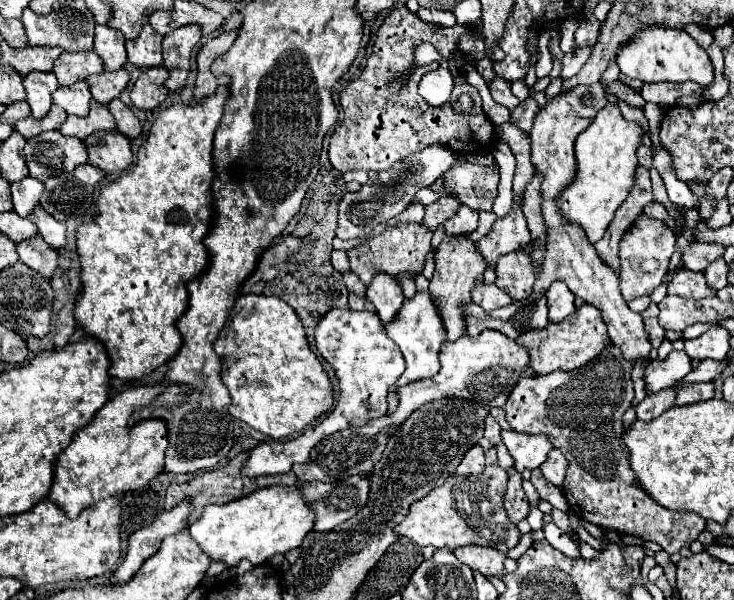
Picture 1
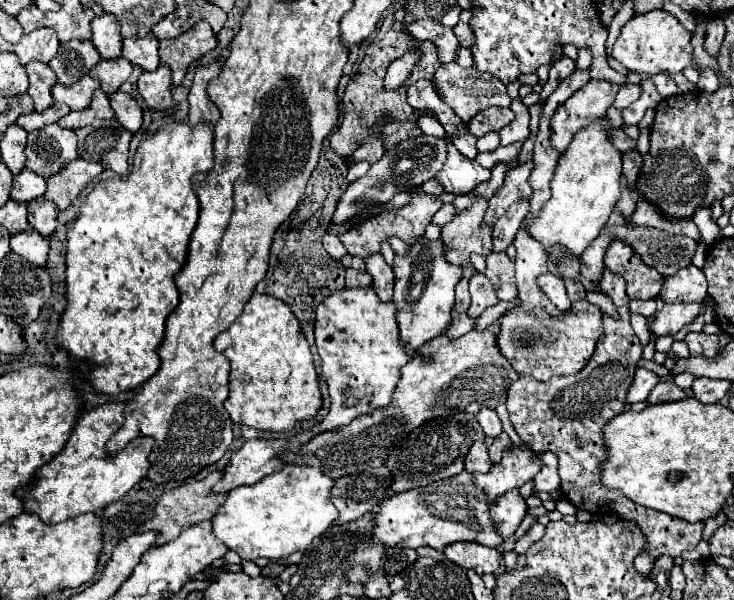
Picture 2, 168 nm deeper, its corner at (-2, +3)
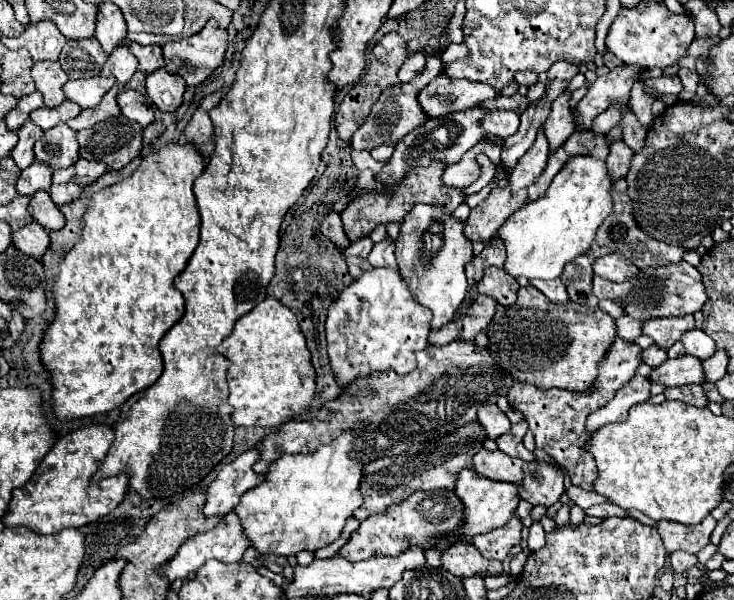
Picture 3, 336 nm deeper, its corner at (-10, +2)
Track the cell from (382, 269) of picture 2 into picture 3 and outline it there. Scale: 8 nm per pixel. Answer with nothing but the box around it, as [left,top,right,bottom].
[367,236,397,268]

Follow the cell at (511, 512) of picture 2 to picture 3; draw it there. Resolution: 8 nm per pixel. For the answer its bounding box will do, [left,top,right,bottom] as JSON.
[473,518,521,560]

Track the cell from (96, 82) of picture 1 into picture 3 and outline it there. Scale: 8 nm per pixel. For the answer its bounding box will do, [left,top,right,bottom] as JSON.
[101,42,139,86]

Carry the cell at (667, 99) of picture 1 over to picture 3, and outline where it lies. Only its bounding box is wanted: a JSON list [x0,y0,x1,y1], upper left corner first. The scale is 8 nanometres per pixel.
[591,104,625,134]

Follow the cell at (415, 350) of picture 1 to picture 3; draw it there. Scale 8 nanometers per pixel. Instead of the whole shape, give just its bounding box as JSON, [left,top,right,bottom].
[395,204,473,330]

